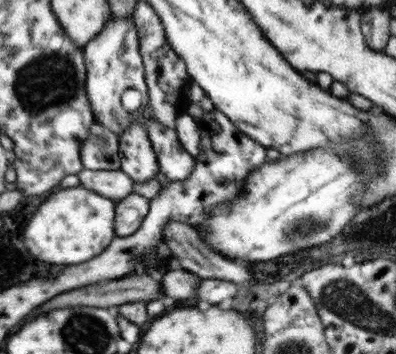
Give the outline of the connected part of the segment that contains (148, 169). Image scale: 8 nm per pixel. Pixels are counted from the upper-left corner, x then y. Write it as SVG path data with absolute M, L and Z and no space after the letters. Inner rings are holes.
M138 122L119 134L120 169L134 182L155 180L160 166L148 132Z

